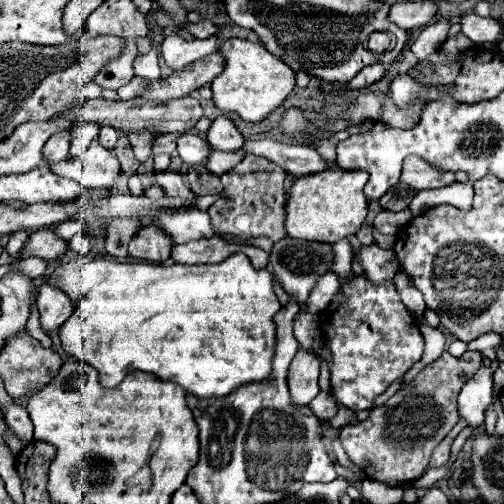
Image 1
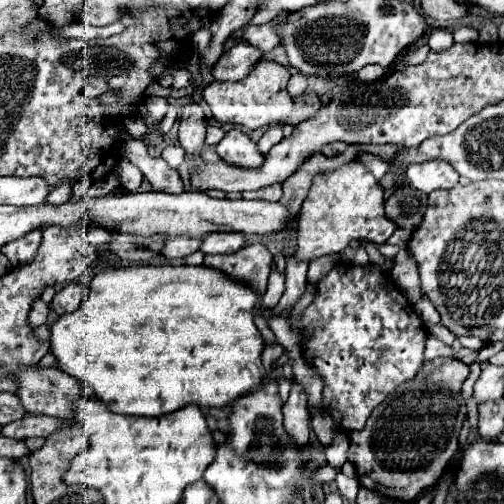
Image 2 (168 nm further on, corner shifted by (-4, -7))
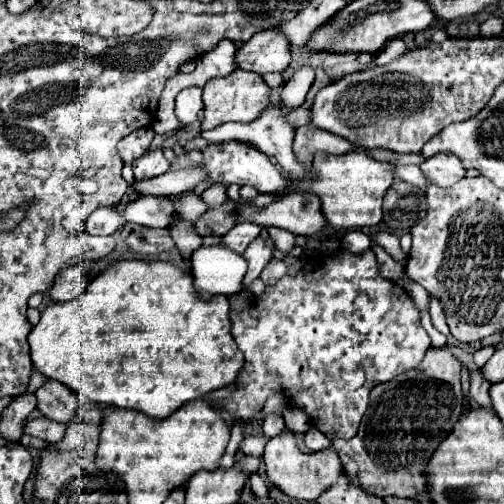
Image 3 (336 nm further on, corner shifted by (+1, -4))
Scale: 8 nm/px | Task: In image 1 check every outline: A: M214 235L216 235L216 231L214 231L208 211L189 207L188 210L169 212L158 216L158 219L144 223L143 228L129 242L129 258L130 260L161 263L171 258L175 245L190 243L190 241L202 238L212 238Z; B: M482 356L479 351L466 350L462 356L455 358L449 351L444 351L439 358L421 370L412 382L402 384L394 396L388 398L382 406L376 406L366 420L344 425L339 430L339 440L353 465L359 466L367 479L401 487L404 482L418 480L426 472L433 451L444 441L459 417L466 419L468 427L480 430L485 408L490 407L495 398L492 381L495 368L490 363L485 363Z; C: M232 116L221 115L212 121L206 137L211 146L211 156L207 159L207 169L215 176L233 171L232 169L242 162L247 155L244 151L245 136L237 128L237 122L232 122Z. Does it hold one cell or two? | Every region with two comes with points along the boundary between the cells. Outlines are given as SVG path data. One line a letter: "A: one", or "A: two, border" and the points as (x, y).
A: two, border (151, 221), (157, 223), (172, 238), (175, 244)
B: two, border (484, 363), (474, 371), (456, 396), (457, 414), (459, 416)
C: two, border (242, 149), (227, 150), (212, 150)

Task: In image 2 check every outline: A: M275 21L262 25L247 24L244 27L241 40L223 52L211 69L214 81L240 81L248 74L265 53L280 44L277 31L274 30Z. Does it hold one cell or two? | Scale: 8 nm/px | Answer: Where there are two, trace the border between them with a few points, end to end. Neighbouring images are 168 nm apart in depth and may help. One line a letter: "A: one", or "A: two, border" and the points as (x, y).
A: two, border (241, 40), (249, 42), (264, 53)

